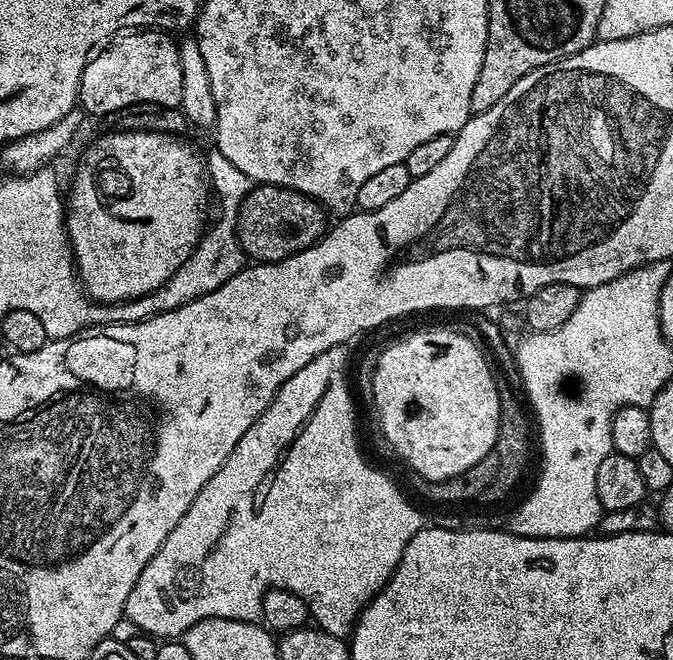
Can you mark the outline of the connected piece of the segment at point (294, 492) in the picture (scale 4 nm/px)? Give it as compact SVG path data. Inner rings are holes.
M339 344L314 358L314 362L306 362L294 378L287 380L278 390L272 400L271 406L261 414L242 434L238 446L222 462L218 474L198 490L198 498L190 502L190 510L182 514L182 522L170 530L166 542L146 562L146 570L138 574L138 582L134 582L134 590L130 590L130 598L126 598L124 614L127 623L132 623L133 629L147 634L153 638L180 638L184 631L194 622L202 622L206 618L230 618L231 620L250 620L253 622L261 619L264 611L264 596L274 588L285 588L288 592L298 594L302 602L306 602L309 617L314 621L315 627L321 632L341 638L349 635L350 629L355 625L356 617L364 610L364 605L372 601L378 593L388 585L389 578L396 573L398 562L414 534L425 527L424 516L396 489L396 484L388 476L383 476L376 468L371 468L364 461L360 453L360 436L356 433L356 404L352 401L352 388L348 385L348 367L352 364L352 352L348 344Z

